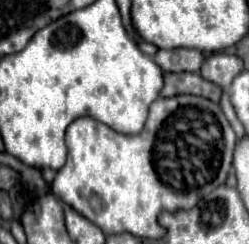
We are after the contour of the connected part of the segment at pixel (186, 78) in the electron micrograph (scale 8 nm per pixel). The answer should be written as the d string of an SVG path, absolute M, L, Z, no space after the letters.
M165 73L163 75L165 87L161 89L161 97L173 97L181 93L199 95L211 101L219 101L221 87L205 81L199 73Z

